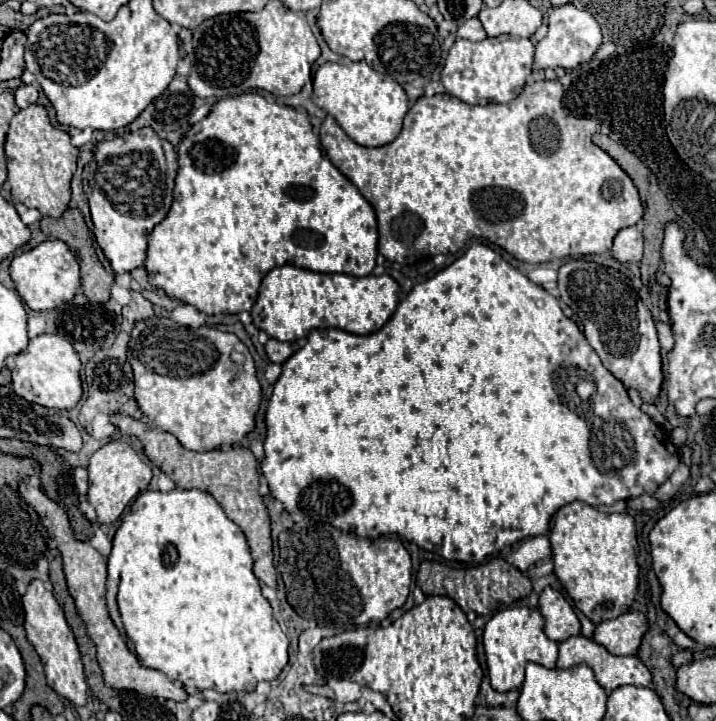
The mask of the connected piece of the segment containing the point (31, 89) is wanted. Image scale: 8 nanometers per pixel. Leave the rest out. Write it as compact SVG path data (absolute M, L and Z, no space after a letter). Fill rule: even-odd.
M20 85L14 91L14 99L16 99L18 109L24 109L24 107L28 107L28 105L38 101L38 89L34 85Z

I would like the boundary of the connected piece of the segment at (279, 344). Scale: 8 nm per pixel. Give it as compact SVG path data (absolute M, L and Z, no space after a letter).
M268 339L266 341L266 355L270 357L272 363L282 365L292 353L294 353L292 343L284 343L284 341L278 341L278 339Z

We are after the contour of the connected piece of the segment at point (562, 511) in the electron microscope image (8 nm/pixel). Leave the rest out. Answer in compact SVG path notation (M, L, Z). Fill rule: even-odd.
M574 501L556 511L548 537L558 581L592 623L616 619L630 609L638 589L638 541L632 515L606 515L588 503Z

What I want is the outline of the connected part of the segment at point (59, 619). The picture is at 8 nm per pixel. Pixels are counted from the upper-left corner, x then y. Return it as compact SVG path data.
M32 579L28 583L26 593L22 595L22 605L24 605L24 629L28 641L34 645L36 653L42 659L44 673L48 679L48 685L74 705L84 705L86 703L86 693L88 693L88 683L84 677L84 665L80 661L80 651L76 645L76 639L64 619L64 611L54 599L52 591L44 587L40 579Z

